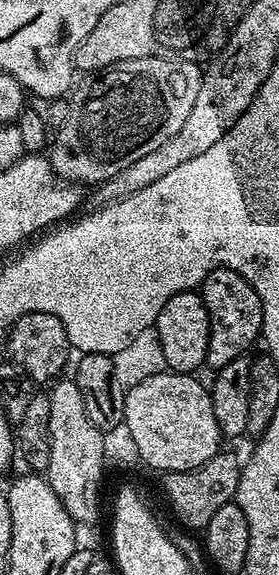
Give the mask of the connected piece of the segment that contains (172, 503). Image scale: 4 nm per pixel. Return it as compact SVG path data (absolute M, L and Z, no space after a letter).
M228 448L221 449L220 453L210 456L206 464L193 470L174 470L163 475L164 494L168 497L168 506L172 514L188 530L203 532L210 524L210 519L222 504L233 501L238 488L242 458L231 454Z

